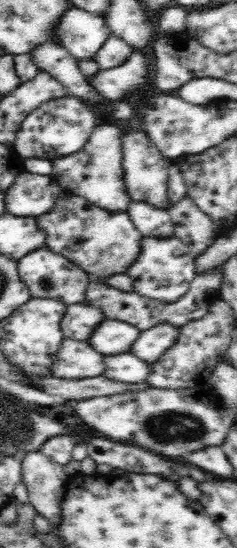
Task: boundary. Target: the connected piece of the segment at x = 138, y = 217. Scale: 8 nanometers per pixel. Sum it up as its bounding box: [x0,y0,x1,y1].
[126,201,176,239]

